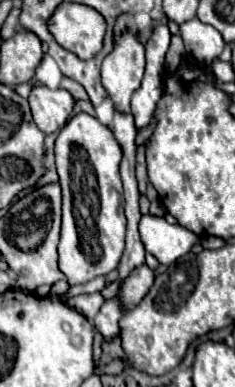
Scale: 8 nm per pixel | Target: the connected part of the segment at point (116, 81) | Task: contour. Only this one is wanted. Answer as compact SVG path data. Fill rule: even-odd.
M138 35L116 37L114 51L102 63L102 85L118 113L130 111L130 97L140 87L144 75L144 47Z

